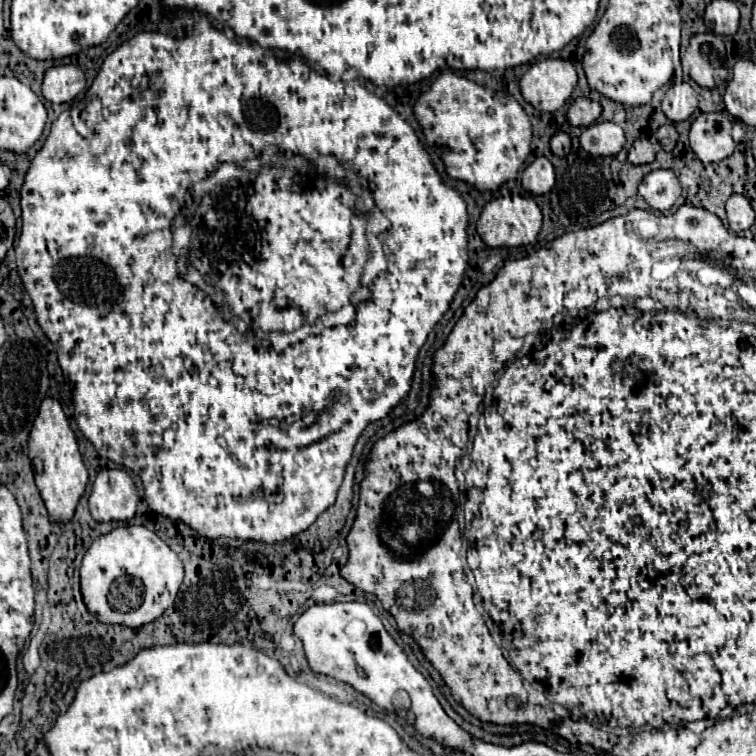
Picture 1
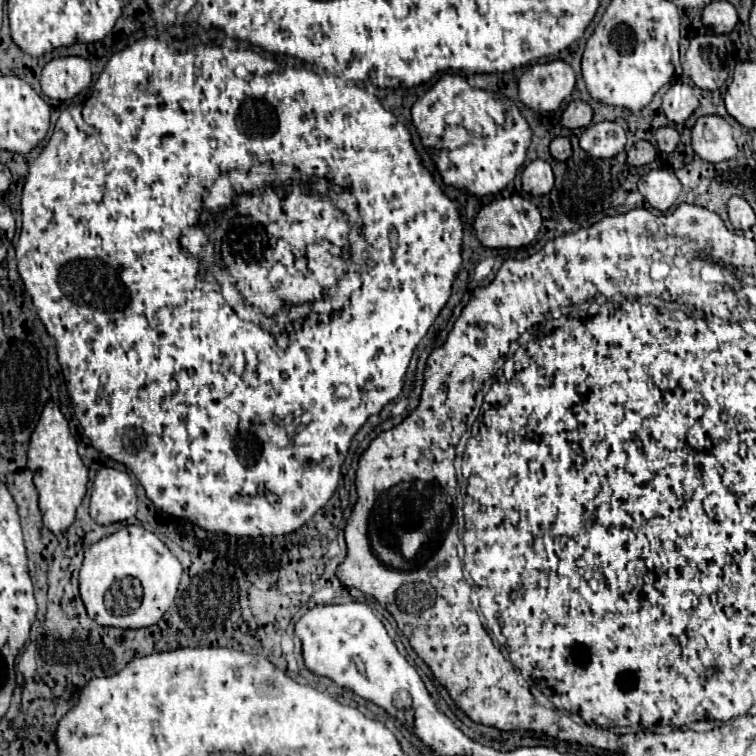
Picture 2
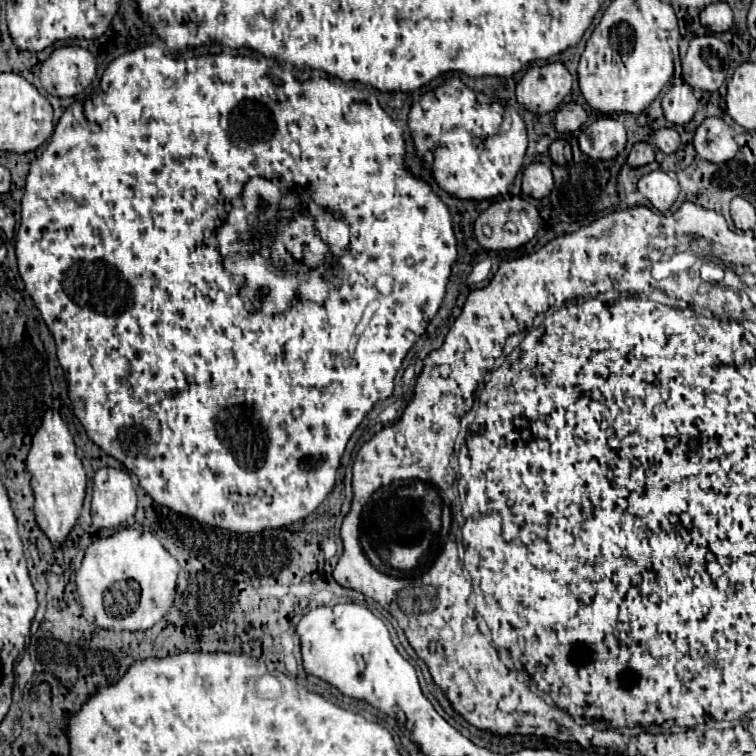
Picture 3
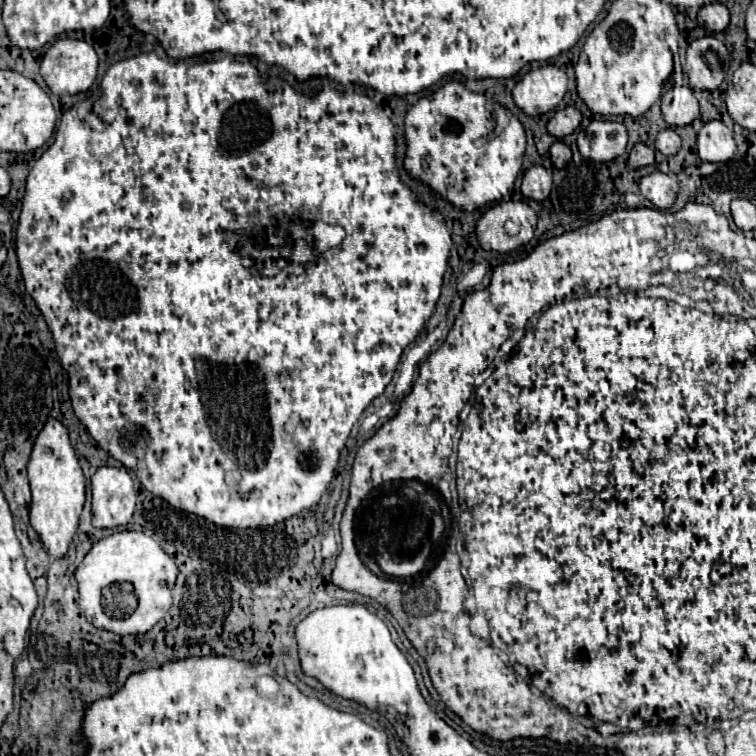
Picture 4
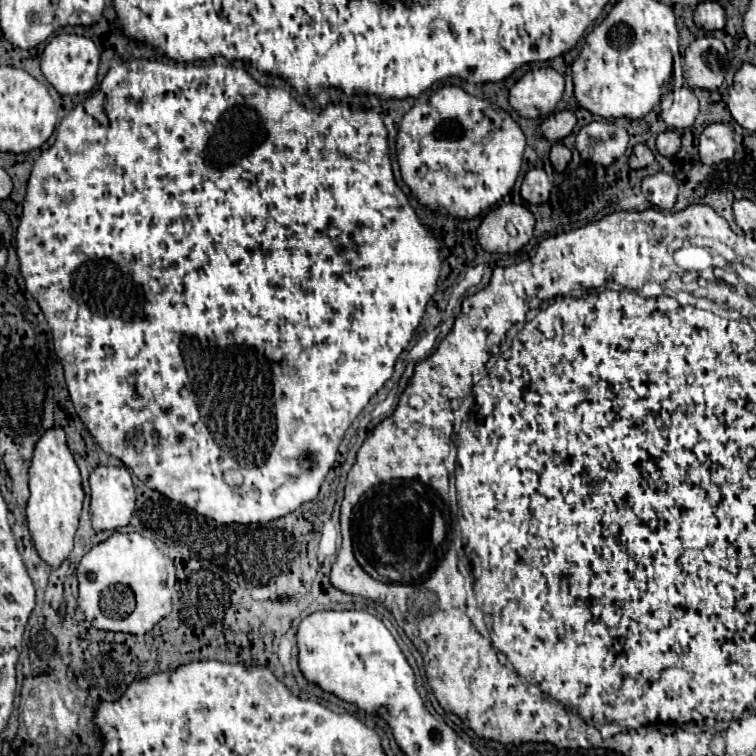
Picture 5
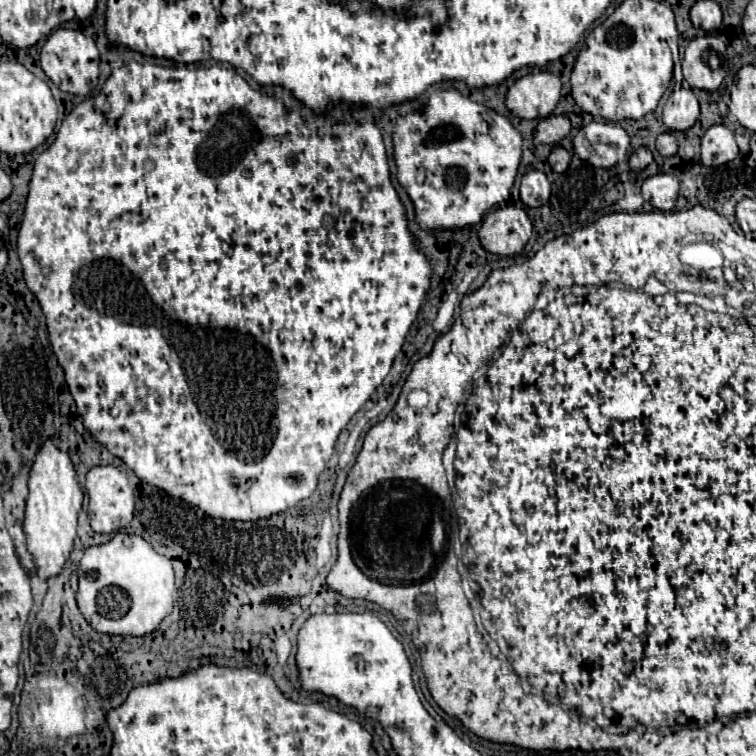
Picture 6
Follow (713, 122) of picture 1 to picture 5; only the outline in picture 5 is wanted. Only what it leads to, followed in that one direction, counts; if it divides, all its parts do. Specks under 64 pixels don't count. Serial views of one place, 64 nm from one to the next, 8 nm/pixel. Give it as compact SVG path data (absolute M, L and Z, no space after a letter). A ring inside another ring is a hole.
M710 124L700 134L700 160L704 164L718 164L734 156L734 132L726 124Z

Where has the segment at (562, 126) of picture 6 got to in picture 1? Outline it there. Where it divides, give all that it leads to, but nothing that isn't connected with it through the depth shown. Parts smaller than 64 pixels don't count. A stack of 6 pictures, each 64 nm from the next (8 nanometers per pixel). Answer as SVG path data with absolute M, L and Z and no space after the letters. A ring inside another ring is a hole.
M576 98L566 114L566 120L570 126L590 126L596 122L596 118L602 114L600 104L588 100L588 98Z

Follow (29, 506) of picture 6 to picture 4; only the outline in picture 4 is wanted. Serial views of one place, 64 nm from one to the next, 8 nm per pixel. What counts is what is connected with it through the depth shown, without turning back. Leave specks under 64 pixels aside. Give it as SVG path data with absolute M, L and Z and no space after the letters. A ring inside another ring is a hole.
M48 418L44 430L34 442L30 464L28 464L28 478L32 490L32 504L30 504L30 524L36 530L42 546L52 558L64 558L72 536L78 528L78 518L84 506L84 474L70 446L70 438L66 428L56 420Z

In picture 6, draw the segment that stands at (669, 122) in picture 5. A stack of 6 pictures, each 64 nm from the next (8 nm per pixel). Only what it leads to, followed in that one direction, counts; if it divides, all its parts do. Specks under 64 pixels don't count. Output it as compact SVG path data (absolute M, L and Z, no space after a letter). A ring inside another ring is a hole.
M678 88L666 100L662 120L672 132L676 132L676 130L692 128L694 122L698 120L698 114L700 114L700 106L698 106L698 100L692 94L692 90Z

